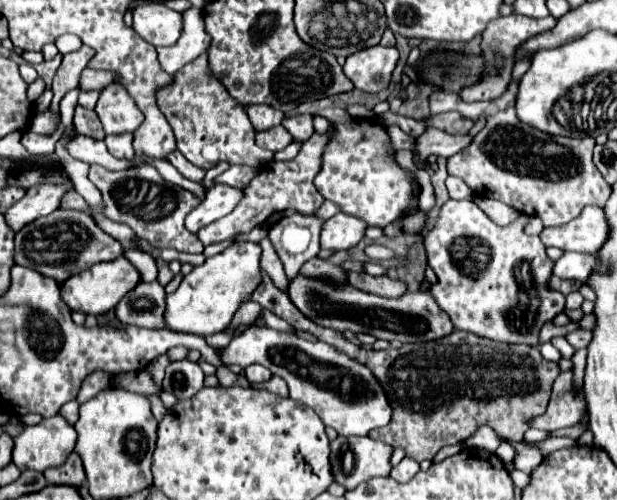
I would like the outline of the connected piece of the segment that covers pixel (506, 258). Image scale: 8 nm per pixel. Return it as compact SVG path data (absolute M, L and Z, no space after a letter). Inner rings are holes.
M446 201L440 207L436 225L424 237L424 249L428 265L436 271L438 283L430 287L430 295L440 309L448 313L454 329L476 333L502 343L518 343L518 295L532 293L536 305L564 305L564 295L548 287L554 261L546 255L546 247L540 237L524 233L524 221L514 221L506 227L496 225L474 201Z

